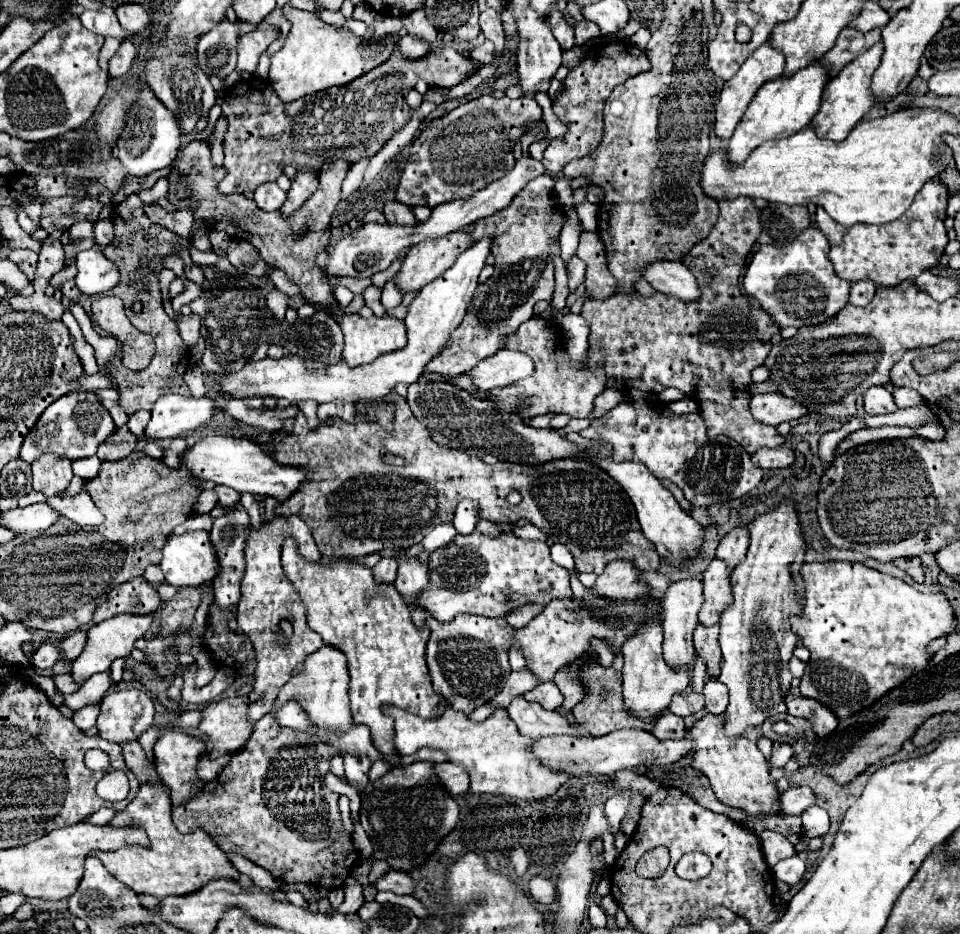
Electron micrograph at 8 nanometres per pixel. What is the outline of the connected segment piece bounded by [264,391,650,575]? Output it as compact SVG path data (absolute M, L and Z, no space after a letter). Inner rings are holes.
M396 391L384 397L386 403L394 403L394 431L382 429L380 423L368 421L366 409L368 403L358 403L358 413L354 421L344 423L342 419L330 419L316 429L308 427L304 413L294 417L294 431L282 435L274 445L274 459L280 465L290 465L302 469L306 479L302 481L298 491L294 491L288 499L278 501L274 497L264 499L264 519L276 515L298 515L310 529L318 549L328 557L364 557L368 553L382 553L392 547L412 547L420 543L420 537L432 525L440 525L444 521L452 521L454 509L462 499L472 499L478 503L480 519L488 519L494 523L514 523L518 519L528 519L542 533L546 533L552 541L568 547L576 561L576 569L580 573L596 573L600 575L610 561L622 559L632 563L640 571L648 571L648 545L650 541L642 535L642 529L636 519L636 511L624 489L598 465L586 463L584 459L556 459L542 465L520 465L498 461L494 465L484 463L478 457L470 457L464 451L440 447L430 441L428 429L420 425L420 421L412 415L404 397ZM384 453L392 453L404 459L404 465L394 467L382 461ZM508 489L520 489L522 501L516 507L508 507L506 493Z

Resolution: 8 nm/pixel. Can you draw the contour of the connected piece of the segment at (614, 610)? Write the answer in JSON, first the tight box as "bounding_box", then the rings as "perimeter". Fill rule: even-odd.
{"bounding_box":[510,591,640,681],"perimeter":[[[590,591],[584,597],[582,605],[574,597],[552,601],[550,605],[546,605],[542,613],[538,613],[526,627],[514,629],[510,647],[514,643],[520,645],[520,651],[526,657],[526,665],[536,679],[552,681],[552,677],[560,667],[568,665],[572,657],[580,657],[580,653],[586,653],[590,649],[592,637],[600,637],[606,643],[612,641],[610,649],[618,653],[620,645],[624,643],[624,637],[628,637],[628,633],[636,629],[636,621],[640,621],[640,605],[636,605],[636,601],[628,605],[624,603],[608,605],[604,599],[598,599],[596,593]],[[592,607],[594,607],[594,613],[592,613]],[[576,609],[578,609],[578,615],[576,615]]]}

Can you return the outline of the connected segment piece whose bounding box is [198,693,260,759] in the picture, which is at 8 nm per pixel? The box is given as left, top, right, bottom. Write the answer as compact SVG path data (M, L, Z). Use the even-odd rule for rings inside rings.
M256 693L248 697L224 697L218 703L208 703L202 707L202 721L198 729L206 733L208 741L214 745L208 753L210 759L216 759L224 753L236 753L248 741L252 725L248 725L248 701L258 701Z

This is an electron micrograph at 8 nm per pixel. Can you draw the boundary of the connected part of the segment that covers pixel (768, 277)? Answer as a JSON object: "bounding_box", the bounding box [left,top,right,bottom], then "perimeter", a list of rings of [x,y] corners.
{"bounding_box":[742,227,850,327],"perimeter":[[[818,227],[804,229],[794,243],[762,245],[754,253],[742,285],[778,327],[820,325],[844,309],[850,297],[850,283],[834,273],[828,249],[828,239]]]}

